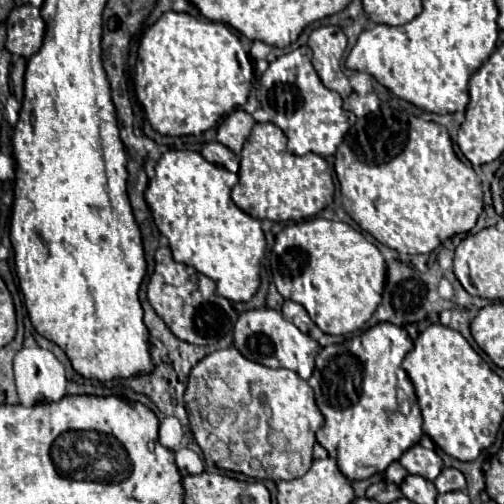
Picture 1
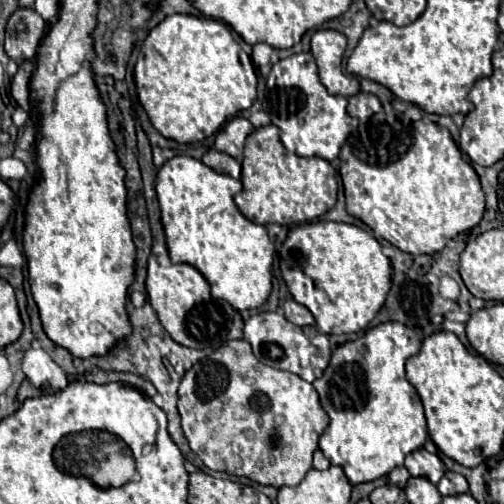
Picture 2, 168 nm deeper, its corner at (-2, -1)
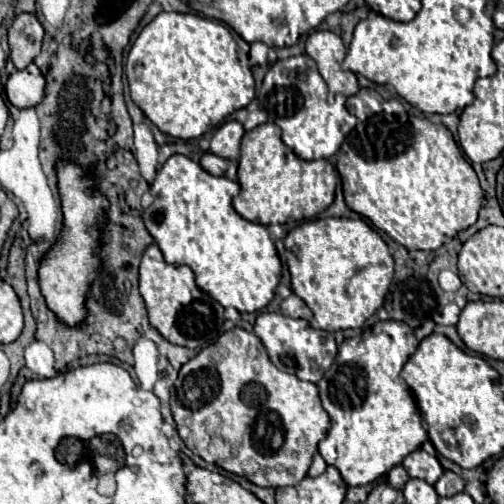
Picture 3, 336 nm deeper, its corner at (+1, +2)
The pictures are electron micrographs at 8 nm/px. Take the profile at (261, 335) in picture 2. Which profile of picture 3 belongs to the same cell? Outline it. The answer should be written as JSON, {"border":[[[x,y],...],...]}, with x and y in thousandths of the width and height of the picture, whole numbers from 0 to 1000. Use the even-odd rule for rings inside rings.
{"border":[[[520,619],[504,639],[504,663],[520,675],[536,718],[560,738],[583,742],[595,754],[631,758],[663,718],[671,698],[659,659],[627,655],[607,635],[583,635],[583,631],[560,627],[556,619]],[[643,706],[647,706],[647,722],[643,722]]]}

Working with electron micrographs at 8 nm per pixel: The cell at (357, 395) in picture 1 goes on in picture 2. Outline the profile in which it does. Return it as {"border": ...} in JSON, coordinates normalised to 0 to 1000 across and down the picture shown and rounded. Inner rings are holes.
{"border":[[[756,641],[708,677],[688,677],[661,696],[641,748],[625,756],[637,804],[657,839],[633,871],[633,891],[657,923],[681,927],[696,962],[744,954],[847,875],[839,804],[804,752],[804,716],[831,700],[835,677],[800,641]]]}

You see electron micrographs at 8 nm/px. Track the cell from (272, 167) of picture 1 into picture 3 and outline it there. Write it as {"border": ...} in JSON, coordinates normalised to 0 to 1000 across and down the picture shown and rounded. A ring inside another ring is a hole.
{"border":[[[528,242],[484,266],[472,325],[476,385],[464,393],[464,417],[512,444],[571,444],[623,433],[663,397],[671,341],[651,317],[599,317],[560,278],[556,254]]]}

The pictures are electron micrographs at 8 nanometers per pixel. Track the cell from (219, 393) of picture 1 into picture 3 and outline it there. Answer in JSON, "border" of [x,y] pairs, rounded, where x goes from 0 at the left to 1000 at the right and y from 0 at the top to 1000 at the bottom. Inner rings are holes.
{"border":[[[480,651],[444,659],[425,683],[405,690],[357,730],[337,802],[353,841],[353,861],[385,901],[393,901],[405,917],[429,921],[456,940],[484,944],[520,968],[595,960],[595,952],[611,940],[631,877],[655,849],[655,829],[635,802],[627,762],[599,758],[579,742],[552,734],[532,714],[520,679]]]}

